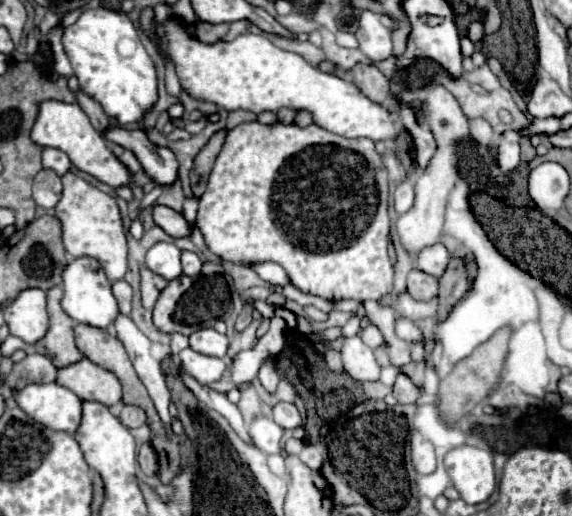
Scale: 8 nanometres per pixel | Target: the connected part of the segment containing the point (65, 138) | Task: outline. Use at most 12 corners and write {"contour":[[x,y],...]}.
{"contour":[[41,101],[33,143],[55,147],[109,187],[127,167],[93,131],[79,103]]}

